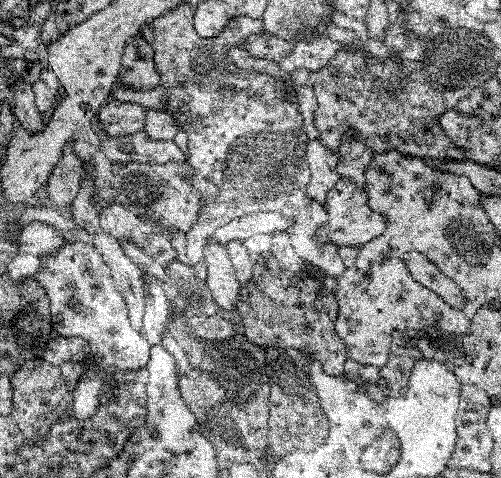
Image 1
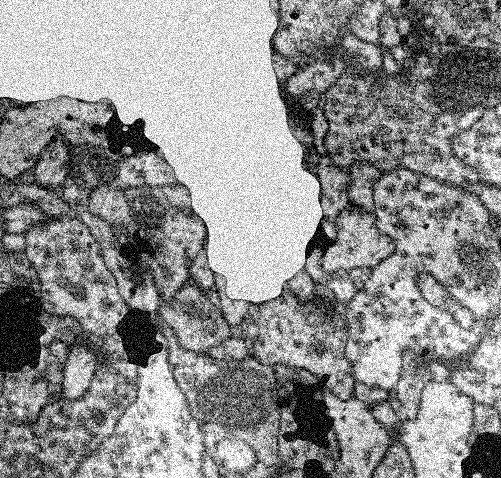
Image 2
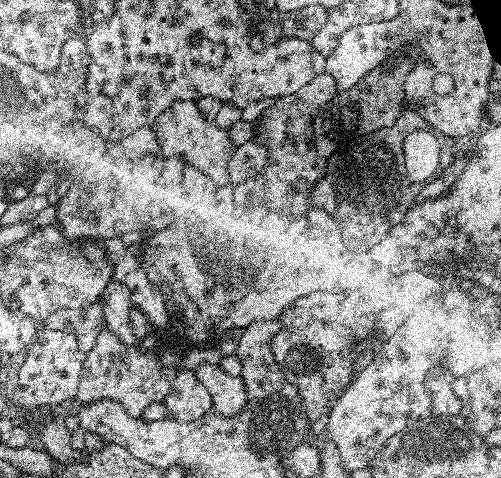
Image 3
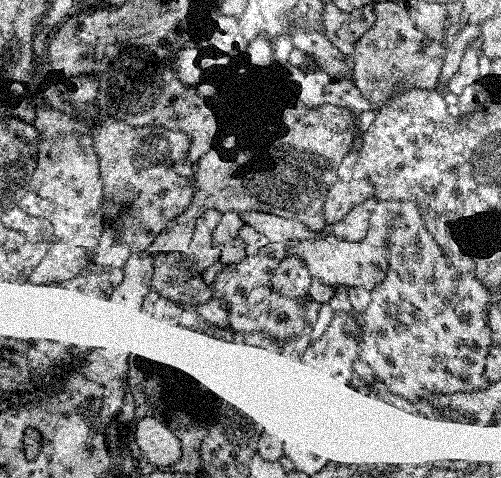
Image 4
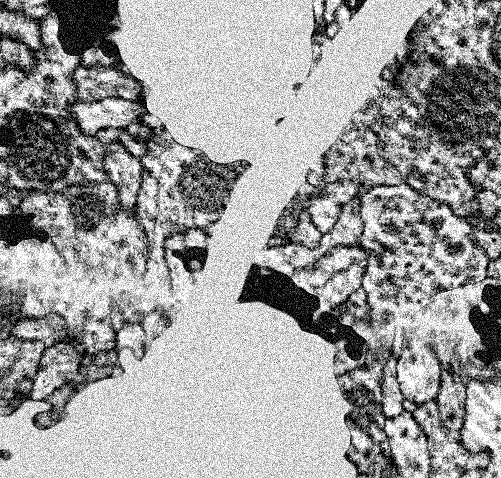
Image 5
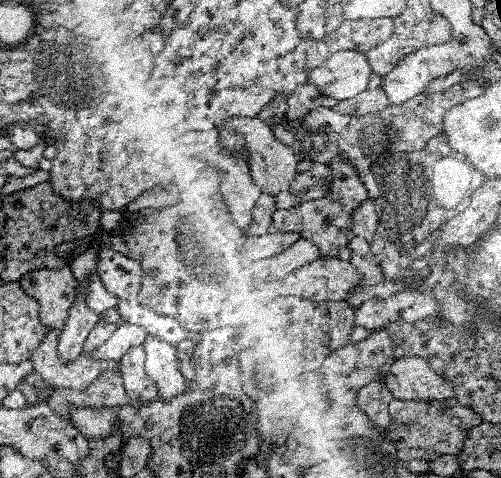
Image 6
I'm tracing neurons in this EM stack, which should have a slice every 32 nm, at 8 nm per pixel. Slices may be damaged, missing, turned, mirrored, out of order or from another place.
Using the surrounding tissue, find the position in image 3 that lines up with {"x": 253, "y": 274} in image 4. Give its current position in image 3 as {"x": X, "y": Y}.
{"x": 275, "y": 191}

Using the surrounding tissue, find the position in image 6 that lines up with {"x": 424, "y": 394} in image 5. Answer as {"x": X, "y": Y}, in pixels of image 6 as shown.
{"x": 362, "y": 65}

